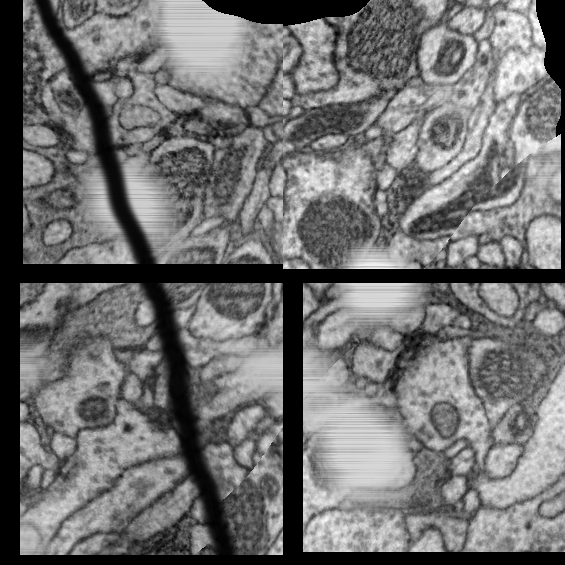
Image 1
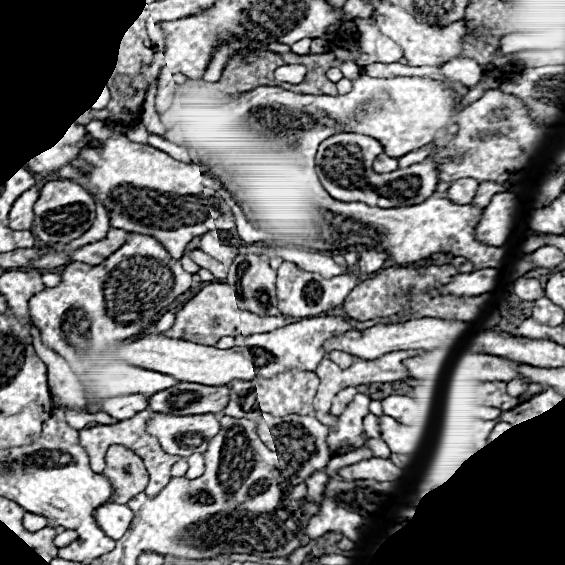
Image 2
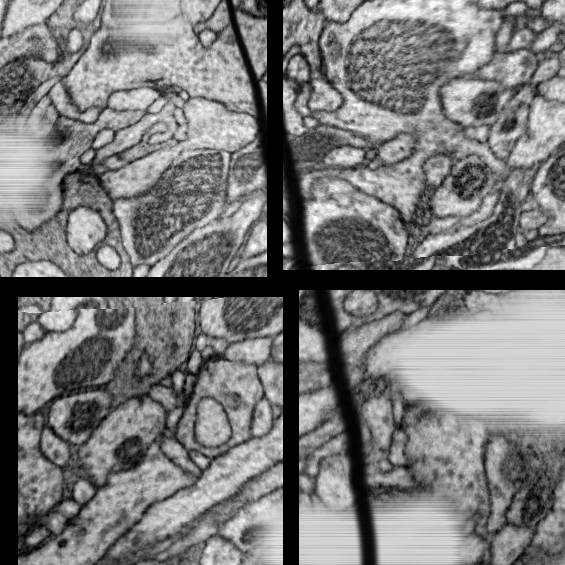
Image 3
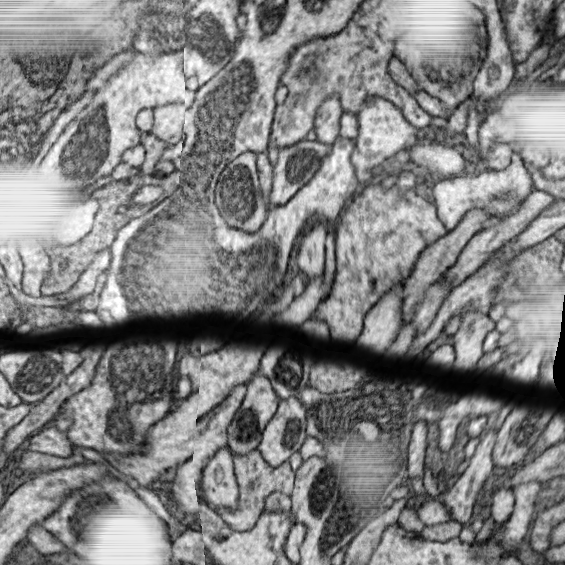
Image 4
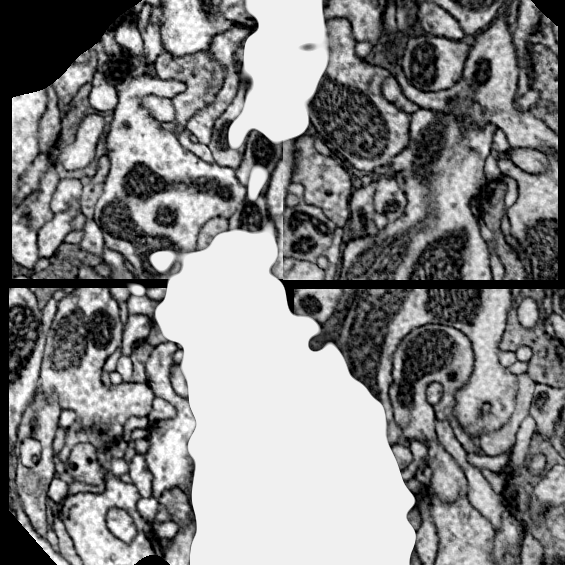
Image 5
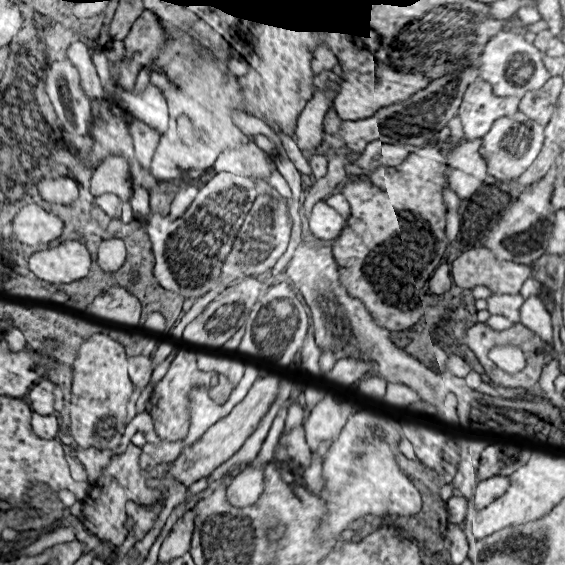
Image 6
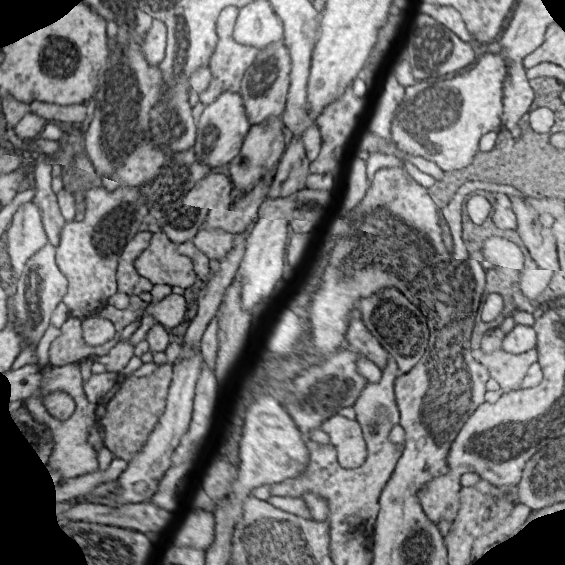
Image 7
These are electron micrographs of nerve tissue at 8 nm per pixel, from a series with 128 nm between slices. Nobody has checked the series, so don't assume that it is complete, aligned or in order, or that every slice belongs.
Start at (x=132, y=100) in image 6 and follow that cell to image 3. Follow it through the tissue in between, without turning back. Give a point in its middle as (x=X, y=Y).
(x=140, y=99)

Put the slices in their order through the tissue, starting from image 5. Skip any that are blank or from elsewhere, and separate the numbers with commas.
5, 2, 4, 7, 3, 1, 6

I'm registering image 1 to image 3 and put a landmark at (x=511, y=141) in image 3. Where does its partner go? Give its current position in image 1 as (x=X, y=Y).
(x=478, y=92)

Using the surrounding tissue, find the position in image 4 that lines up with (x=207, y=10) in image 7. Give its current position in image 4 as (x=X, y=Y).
(x=251, y=540)

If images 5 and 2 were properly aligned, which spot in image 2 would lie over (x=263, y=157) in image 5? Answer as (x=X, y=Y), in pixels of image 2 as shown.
(x=196, y=397)

